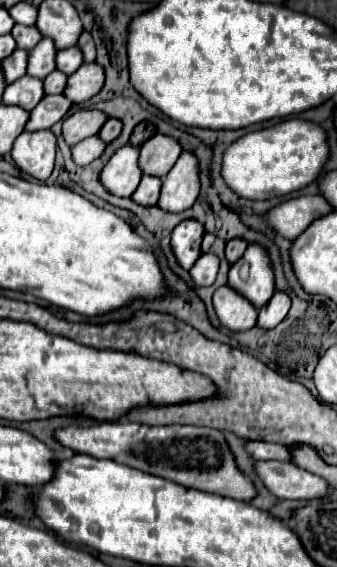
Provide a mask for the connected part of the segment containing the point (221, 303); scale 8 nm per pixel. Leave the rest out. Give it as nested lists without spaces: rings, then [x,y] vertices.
[[[227,285],[215,291],[213,309],[229,331],[247,331],[257,323],[257,309]]]

